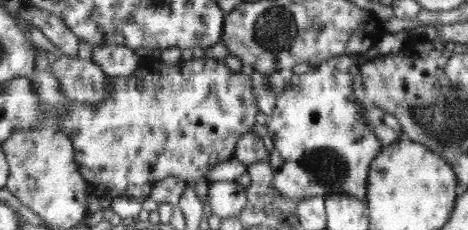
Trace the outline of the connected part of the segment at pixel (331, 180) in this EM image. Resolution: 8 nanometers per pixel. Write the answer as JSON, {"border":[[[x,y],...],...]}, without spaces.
{"border":[[[344,54],[329,58],[311,67],[309,75],[293,77],[293,85],[276,97],[271,120],[267,121],[268,135],[274,143],[268,163],[274,171],[273,188],[281,196],[299,202],[318,196],[325,199],[337,194],[355,197],[365,203],[371,161],[379,155],[384,145],[375,136],[373,125],[363,116],[364,102],[357,101],[353,96],[353,76],[349,74],[349,69],[356,64],[354,55]]]}

